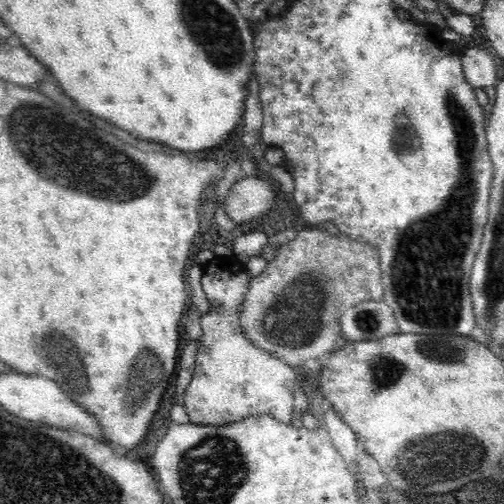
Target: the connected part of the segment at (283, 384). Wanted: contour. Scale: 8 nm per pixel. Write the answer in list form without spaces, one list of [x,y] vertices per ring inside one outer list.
[[[234,255],[215,256],[203,264],[201,284],[209,302],[209,311],[200,318],[203,330],[201,345],[196,355],[191,381],[183,393],[185,409],[193,423],[222,426],[258,413],[270,413],[282,423],[290,423],[294,414],[294,384],[297,381],[294,367],[278,359],[274,353],[268,353],[254,345],[242,331],[238,312],[246,298],[251,278],[244,266],[245,263]]]

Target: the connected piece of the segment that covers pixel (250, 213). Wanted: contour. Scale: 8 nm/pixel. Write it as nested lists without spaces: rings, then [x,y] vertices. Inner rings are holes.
[[[247,176],[232,186],[225,198],[226,212],[235,224],[254,222],[276,204],[273,182]]]

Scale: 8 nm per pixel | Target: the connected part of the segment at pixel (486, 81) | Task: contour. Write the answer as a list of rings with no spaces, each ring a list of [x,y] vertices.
[[[480,45],[474,48],[466,46],[461,50],[461,66],[463,67],[466,81],[475,88],[485,89],[493,86],[498,78],[497,64],[490,52]]]

